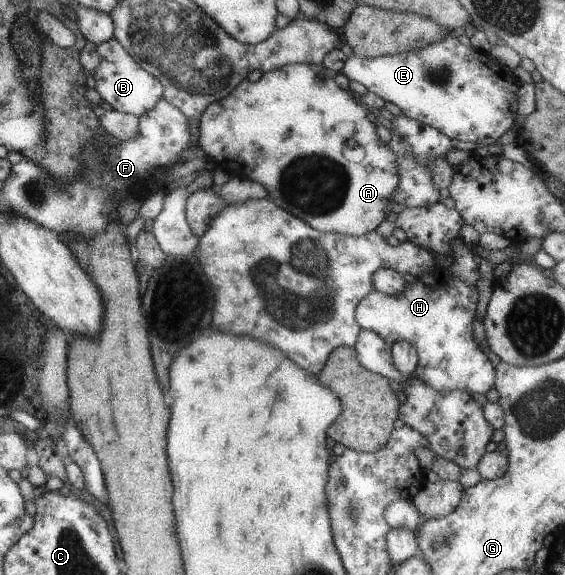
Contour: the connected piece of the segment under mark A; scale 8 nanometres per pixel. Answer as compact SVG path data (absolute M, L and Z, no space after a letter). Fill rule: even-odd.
M293 63L285 64L285 66L281 66L277 70L271 70L271 72L265 72L257 82L249 82L246 78L241 80L227 96L224 96L220 101L208 104L207 108L202 112L198 120L197 146L212 160L222 160L223 170L225 171L229 170L229 166L233 164L233 159L235 158L235 166L237 166L237 174L239 176L263 186L269 199L274 201L284 211L290 212L295 218L303 220L311 228L319 232L335 232L335 234L343 236L359 236L366 232L374 231L391 211L394 204L393 200L391 200L391 194L397 188L399 172L397 172L397 162L395 162L393 152L387 148L387 144L379 140L375 132L376 124L369 120L369 109L359 100L357 95L345 92L343 88L339 88L331 75L332 73L327 71L322 65ZM356 146L363 150L363 158L359 162L350 162L345 158L343 148L355 148Z

